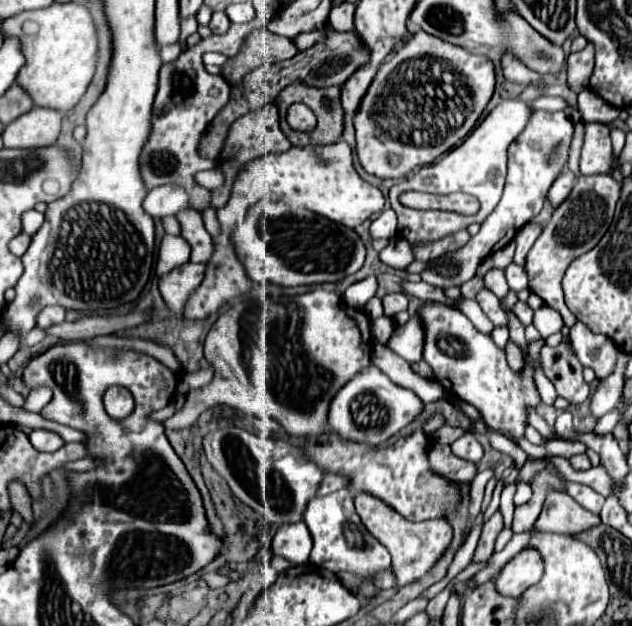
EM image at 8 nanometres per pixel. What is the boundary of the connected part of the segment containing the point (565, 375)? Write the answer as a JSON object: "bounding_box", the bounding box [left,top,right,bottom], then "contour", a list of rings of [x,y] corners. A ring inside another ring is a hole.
{"bounding_box":[541,340,589,404],"contour":[[[563,340],[557,348],[543,346],[541,366],[545,376],[553,382],[557,394],[571,404],[581,404],[589,398],[589,384],[583,380],[583,366]]]}

